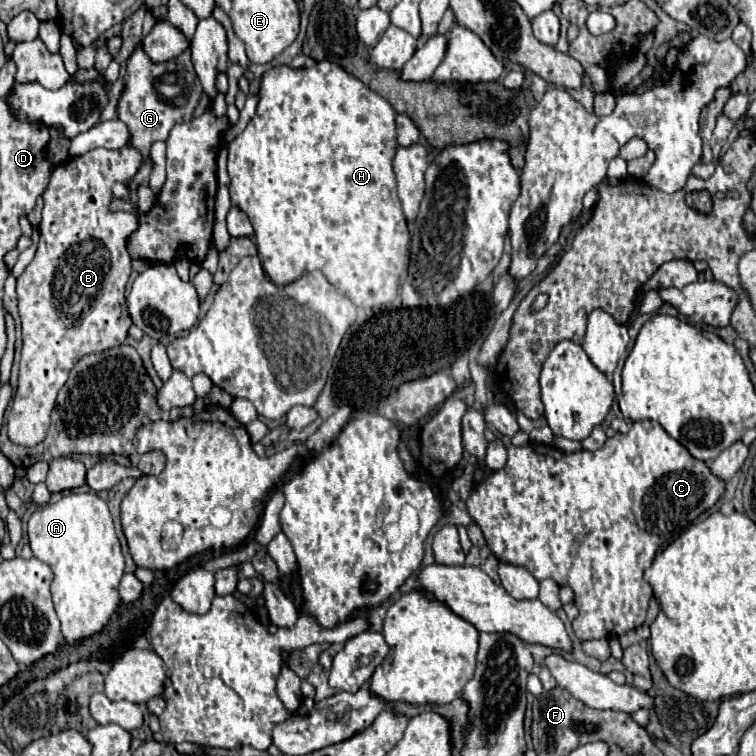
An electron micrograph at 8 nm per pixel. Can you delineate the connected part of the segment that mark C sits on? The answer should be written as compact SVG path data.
M639 420L639 422L633 422L633 426L631 426L631 430L627 434L617 432L613 438L607 438L603 448L599 448L595 452L579 450L579 452L573 452L573 454L565 454L565 452L557 450L555 446L533 444L533 442L527 444L527 446L519 446L519 448L511 446L509 448L509 460L507 460L505 468L493 472L487 478L487 482L481 482L471 492L471 496L467 500L467 510L469 510L471 518L475 520L475 524L483 530L487 546L493 550L493 554L499 560L525 566L537 580L553 578L559 586L569 586L575 592L575 606L579 608L579 616L573 620L573 630L575 630L575 636L581 642L587 642L587 640L593 640L593 638L621 636L621 634L627 634L629 630L639 628L643 624L649 600L653 598L653 590L643 580L645 568L651 566L659 546L663 546L665 542L675 540L697 516L701 516L705 510L715 506L717 500L723 496L723 492L725 492L725 482L711 472L707 462L693 458L689 454L689 450L683 444L679 444L675 438L671 438L661 428L661 424L657 424L655 420Z

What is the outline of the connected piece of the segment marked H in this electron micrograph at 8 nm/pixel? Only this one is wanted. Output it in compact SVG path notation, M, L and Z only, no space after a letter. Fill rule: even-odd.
M329 60L317 62L313 68L279 66L279 68L271 68L269 72L263 74L257 114L251 118L247 128L229 142L227 170L229 170L229 178L231 178L231 184L229 184L231 204L241 208L249 216L249 220L255 228L255 244L259 250L263 270L277 286L285 286L285 284L297 280L297 276L301 276L305 272L321 270L321 272L325 272L327 280L357 306L373 308L373 306L389 304L397 298L401 272L409 266L409 244L411 244L407 220L401 210L401 202L397 194L395 172L391 168L391 160L395 156L397 147L395 110L391 108L391 104L385 98L371 92L369 88L365 88L365 84L361 84L355 76L349 76L343 68L331 64Z

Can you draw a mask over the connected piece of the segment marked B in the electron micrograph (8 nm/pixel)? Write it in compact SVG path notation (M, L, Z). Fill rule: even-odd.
M129 146L119 150L95 148L83 156L75 156L59 164L49 178L49 186L43 192L45 206L39 224L39 248L31 264L17 278L19 316L23 326L23 350L19 364L19 384L7 414L9 440L13 444L35 446L45 438L57 392L67 382L67 374L79 358L91 352L101 352L119 346L127 340L127 332L133 326L125 300L125 286L131 274L131 256L127 252L127 238L139 226L139 220L131 212L111 210L109 204L113 202L111 194L113 184L127 182L129 178L133 178L139 166L141 166L141 154L135 148Z

